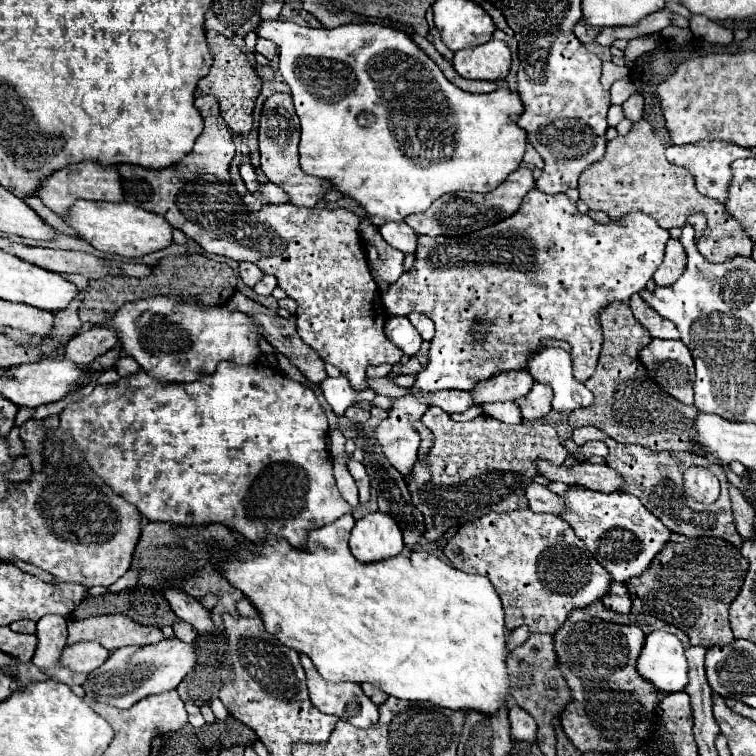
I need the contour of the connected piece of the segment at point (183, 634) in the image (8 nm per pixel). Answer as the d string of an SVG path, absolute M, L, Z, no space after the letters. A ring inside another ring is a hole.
M178 622L178 624L174 624L172 628L174 628L176 638L180 638L182 642L194 642L196 636L198 636L198 632L196 632L190 624L186 624L186 622Z

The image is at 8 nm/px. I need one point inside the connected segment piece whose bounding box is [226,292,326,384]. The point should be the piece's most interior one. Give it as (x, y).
(281, 332)

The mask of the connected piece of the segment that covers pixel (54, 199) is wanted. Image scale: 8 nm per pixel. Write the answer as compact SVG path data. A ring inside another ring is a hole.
M80 162L74 166L66 166L56 170L52 176L44 178L36 188L36 196L56 214L66 214L68 206L78 200L108 200L122 202L122 188L118 184L118 168L116 166L98 166L98 162Z

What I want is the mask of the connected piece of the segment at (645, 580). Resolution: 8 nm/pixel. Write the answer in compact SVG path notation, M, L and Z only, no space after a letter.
M672 534L650 568L642 576L626 582L632 594L632 612L650 614L682 628L692 644L730 644L734 634L728 624L728 610L742 588L748 566L740 550L722 538L688 538Z

